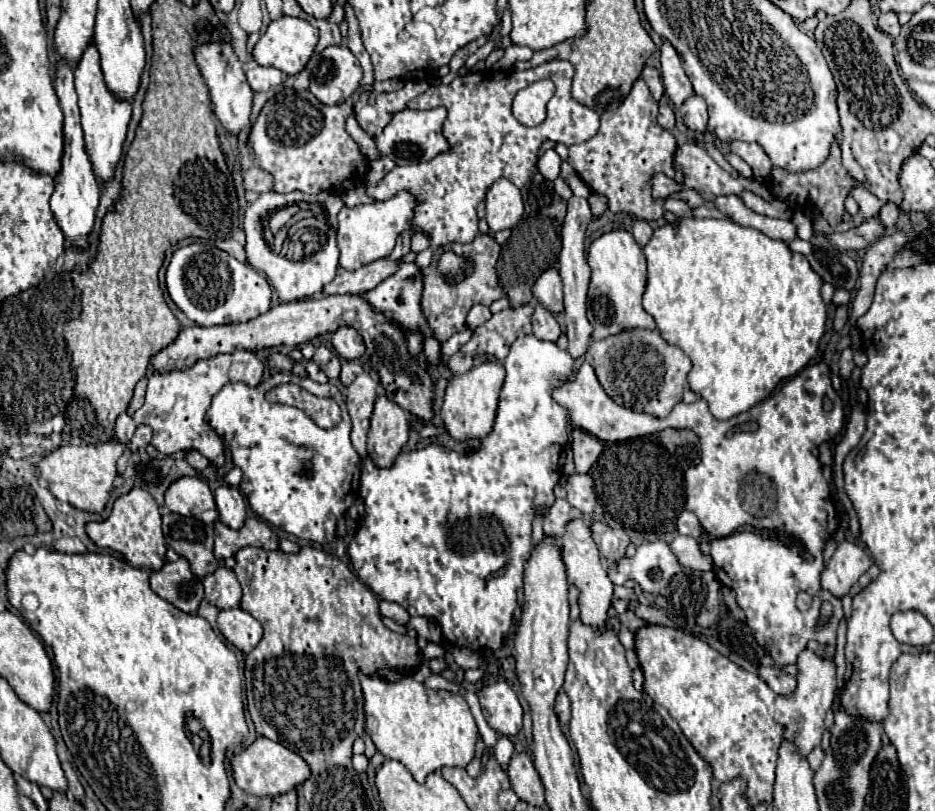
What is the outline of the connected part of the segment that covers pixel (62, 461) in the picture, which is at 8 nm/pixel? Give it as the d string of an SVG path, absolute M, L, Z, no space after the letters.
M147 425L137 427L129 443L109 441L103 445L65 445L39 461L39 473L49 481L49 491L63 503L89 513L101 513L111 497L113 479L117 477L117 459L129 449L139 451L151 441L151 429Z

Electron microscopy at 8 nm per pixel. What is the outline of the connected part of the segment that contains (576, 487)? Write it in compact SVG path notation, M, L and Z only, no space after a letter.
M571 475L565 483L567 491L567 501L573 509L577 509L583 517L591 517L595 505L597 505L597 495L593 491L593 479L589 475Z

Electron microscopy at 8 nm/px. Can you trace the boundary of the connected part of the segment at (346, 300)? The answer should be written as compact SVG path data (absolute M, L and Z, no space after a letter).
M329 295L319 299L303 299L293 303L281 303L271 307L265 315L259 315L247 323L239 325L215 325L215 327L187 327L179 333L179 337L159 351L151 365L159 373L167 373L171 369L185 369L195 365L199 359L209 359L219 353L233 353L235 349L267 349L267 347L297 347L311 341L315 335L335 333L337 325L349 325L357 329L363 339L367 353L371 357L371 365L377 371L385 395L401 405L401 409L409 411L417 421L429 423L433 419L433 397L435 397L435 379L429 375L427 369L419 365L419 361L407 349L405 331L395 323L389 321L381 311L375 311L361 295Z

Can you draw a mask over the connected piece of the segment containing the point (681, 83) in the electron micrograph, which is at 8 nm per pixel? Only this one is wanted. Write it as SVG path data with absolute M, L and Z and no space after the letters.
M663 41L661 47L661 75L663 75L665 93L669 95L675 107L681 107L693 95L693 87L683 71L679 53L669 41Z

